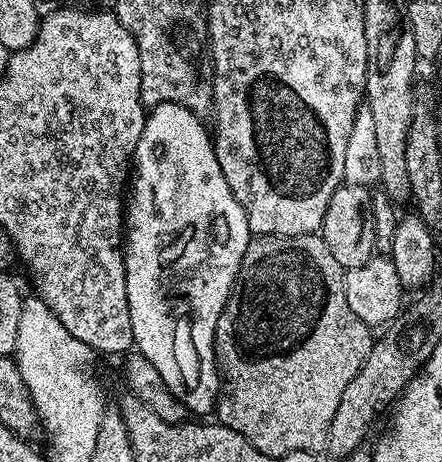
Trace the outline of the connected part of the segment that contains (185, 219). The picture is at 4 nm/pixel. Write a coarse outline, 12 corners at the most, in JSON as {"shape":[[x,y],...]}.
{"shape":[[150,107],[125,198],[134,349],[192,415],[252,232],[212,135]]}

